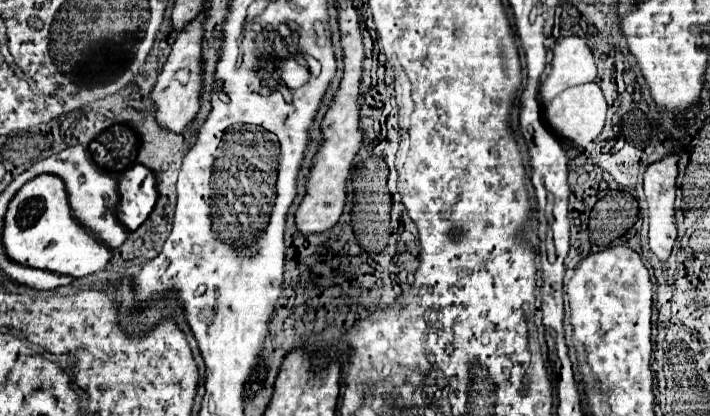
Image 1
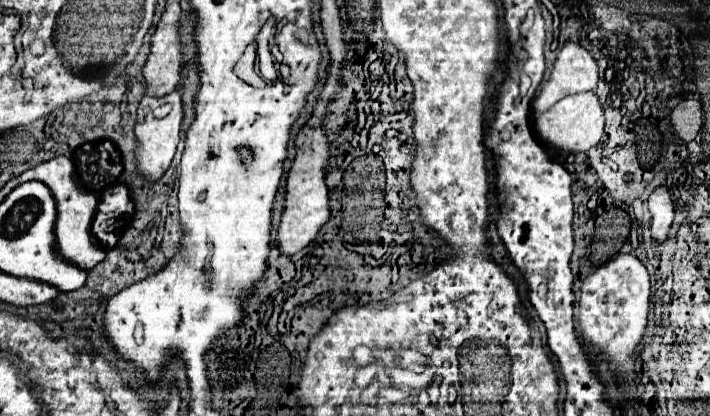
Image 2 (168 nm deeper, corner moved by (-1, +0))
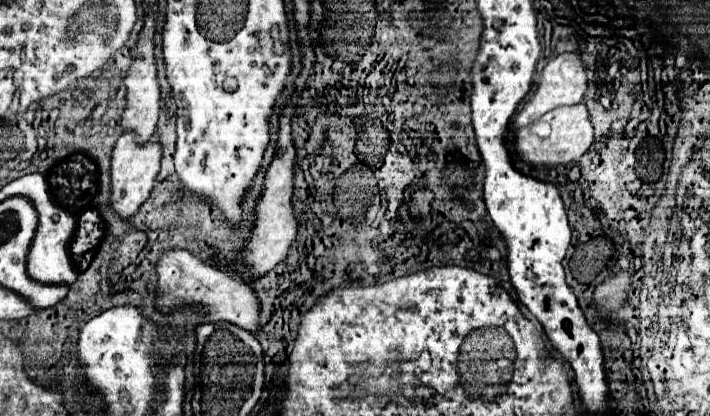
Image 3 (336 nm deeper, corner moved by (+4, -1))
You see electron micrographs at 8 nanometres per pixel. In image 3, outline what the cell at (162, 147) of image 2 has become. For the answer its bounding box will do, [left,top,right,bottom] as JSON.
[110,131,162,219]

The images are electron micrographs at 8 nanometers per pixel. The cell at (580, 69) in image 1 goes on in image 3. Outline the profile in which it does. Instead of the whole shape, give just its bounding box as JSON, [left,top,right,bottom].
[512,53,588,129]

